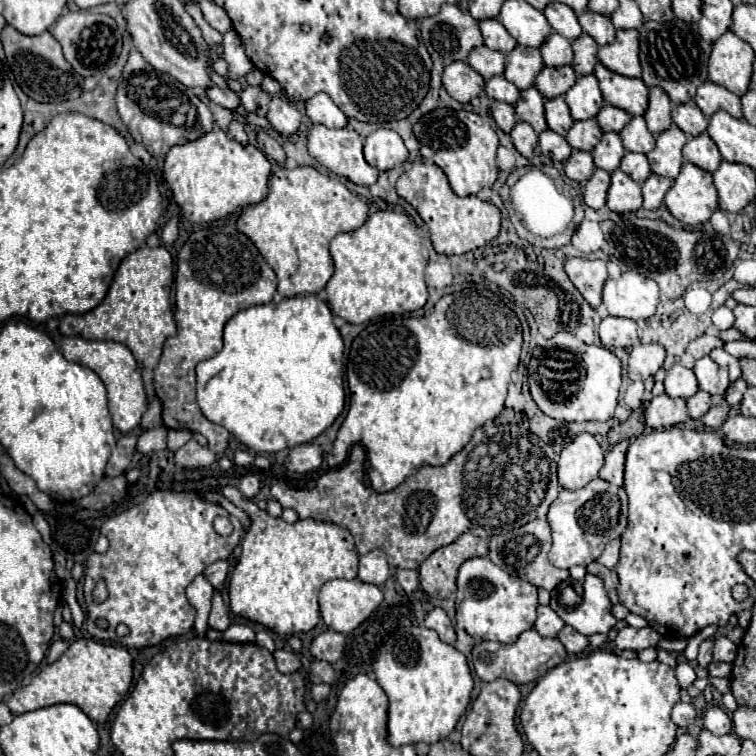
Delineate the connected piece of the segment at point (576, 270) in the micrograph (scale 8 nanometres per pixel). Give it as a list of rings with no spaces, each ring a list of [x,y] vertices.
[[[573,258],[567,260],[565,272],[575,288],[583,294],[591,308],[599,308],[603,284],[607,280],[607,266],[603,260],[587,260],[587,258]]]

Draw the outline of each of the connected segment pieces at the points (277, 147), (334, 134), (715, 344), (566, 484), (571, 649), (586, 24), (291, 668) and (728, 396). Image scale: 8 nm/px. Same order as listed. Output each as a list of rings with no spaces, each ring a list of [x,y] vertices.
[[[257,134],[257,148],[269,158],[275,160],[279,164],[285,162],[285,152],[281,148],[281,144],[271,136],[271,134]]]
[[[315,124],[309,132],[309,138],[307,138],[307,148],[309,148],[309,154],[321,164],[325,166],[327,170],[331,170],[333,174],[337,176],[343,176],[347,180],[351,180],[353,184],[361,184],[361,186],[371,186],[377,182],[377,176],[379,176],[379,170],[369,166],[363,158],[363,138],[351,130],[351,128],[341,128],[341,130],[331,130],[331,128],[325,128],[325,126],[319,126]]]
[[[701,336],[701,338],[697,338],[695,342],[691,342],[689,344],[689,348],[687,348],[687,354],[691,354],[695,360],[699,360],[701,356],[707,356],[713,348],[723,348],[723,340],[719,338],[719,336]]]
[[[581,434],[567,442],[559,454],[559,484],[567,490],[579,490],[597,478],[603,466],[603,450],[595,436]]]
[[[563,626],[563,630],[557,634],[557,638],[565,646],[567,654],[581,654],[589,646],[587,636],[579,634],[575,628],[569,628],[569,626]]]
[[[585,12],[579,16],[579,24],[583,32],[587,32],[599,46],[613,44],[615,40],[615,28],[609,20],[609,16],[601,16],[595,12]]]
[[[275,650],[273,652],[275,656],[275,662],[277,662],[277,670],[283,672],[283,674],[291,674],[291,672],[297,672],[301,662],[299,662],[299,656],[295,652],[285,652],[285,650]]]
[[[741,378],[735,380],[735,382],[727,388],[727,392],[725,392],[725,400],[727,400],[727,404],[729,404],[729,406],[739,404],[741,398],[743,398],[743,394],[745,394],[745,390],[747,390],[747,384],[745,384]]]

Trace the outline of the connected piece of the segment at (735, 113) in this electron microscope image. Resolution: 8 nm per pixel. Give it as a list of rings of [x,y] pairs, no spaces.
[[[707,80],[701,88],[697,88],[695,104],[701,108],[701,112],[705,116],[713,116],[715,112],[725,110],[733,118],[743,118],[741,100],[733,92],[729,92],[727,88],[719,86],[719,84],[713,84],[711,80]]]

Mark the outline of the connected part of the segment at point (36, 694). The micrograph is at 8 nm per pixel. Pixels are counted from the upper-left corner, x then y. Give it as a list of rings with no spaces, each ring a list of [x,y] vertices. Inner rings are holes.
[[[75,640],[69,644],[67,652],[45,670],[41,670],[33,680],[21,690],[5,698],[9,710],[17,716],[29,710],[53,706],[53,704],[75,704],[93,722],[105,722],[117,702],[123,700],[133,678],[133,658],[121,646],[109,646],[95,640]]]

